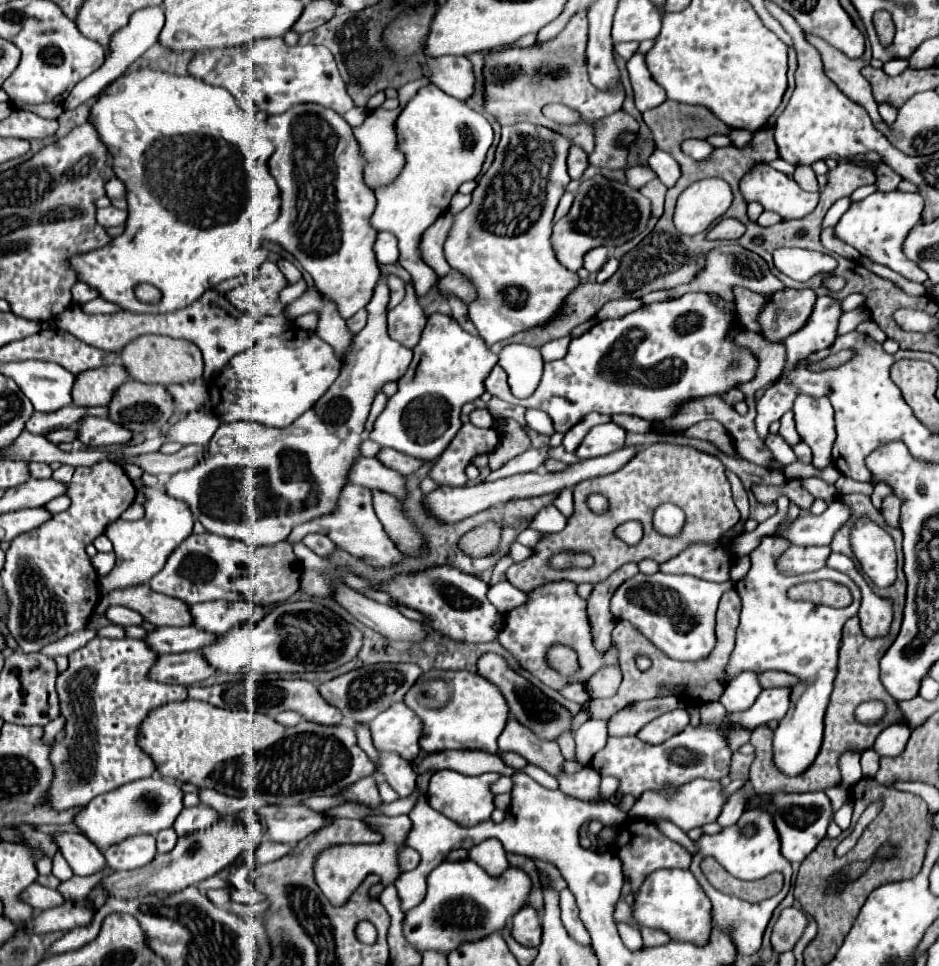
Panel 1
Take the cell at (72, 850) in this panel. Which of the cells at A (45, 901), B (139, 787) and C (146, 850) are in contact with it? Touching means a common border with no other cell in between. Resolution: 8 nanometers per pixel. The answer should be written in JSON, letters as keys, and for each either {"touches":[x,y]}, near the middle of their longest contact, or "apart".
{"A":"apart","B":{"touches":[91,841]},"C":{"touches":[105,859]}}

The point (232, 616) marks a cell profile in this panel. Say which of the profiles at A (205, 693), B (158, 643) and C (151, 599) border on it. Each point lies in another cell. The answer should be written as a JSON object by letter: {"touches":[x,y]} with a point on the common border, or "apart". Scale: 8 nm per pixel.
{"A":"apart","B":{"touches":[203,629]},"C":{"touches":[189,614]}}

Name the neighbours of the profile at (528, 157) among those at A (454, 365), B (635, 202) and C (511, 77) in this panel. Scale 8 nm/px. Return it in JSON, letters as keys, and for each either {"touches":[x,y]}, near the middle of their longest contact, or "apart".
{"A":{"touches":[484,341]},"B":{"touches":[555,253]},"C":{"touches":[541,126]}}

